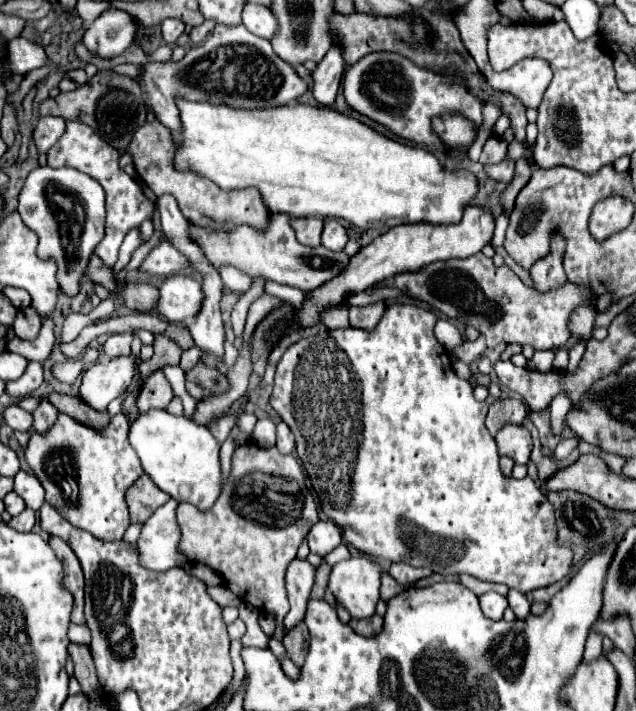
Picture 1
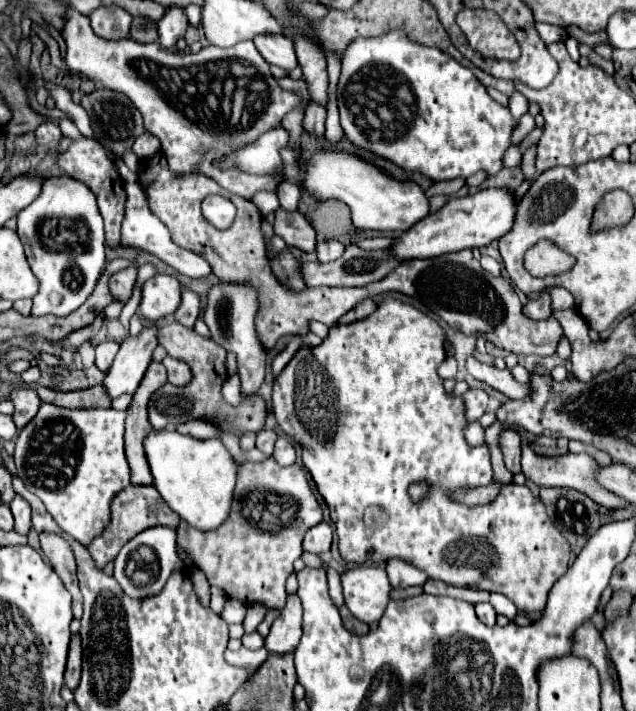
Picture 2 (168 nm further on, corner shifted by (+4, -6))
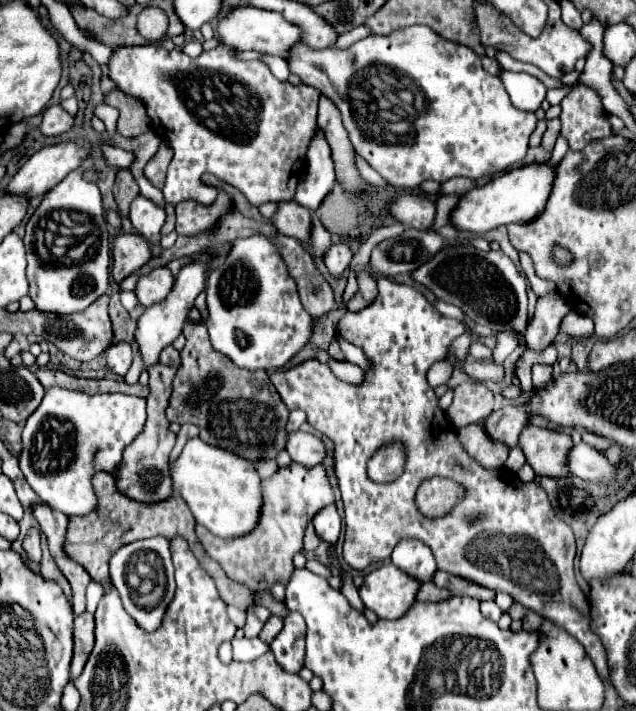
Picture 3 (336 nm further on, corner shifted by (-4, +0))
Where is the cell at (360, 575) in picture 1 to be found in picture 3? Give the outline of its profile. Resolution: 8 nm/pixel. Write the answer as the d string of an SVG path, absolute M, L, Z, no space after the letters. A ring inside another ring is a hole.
M382 564L382 568L364 576L360 586L360 598L364 606L378 614L378 618L400 618L416 598L420 582L400 572L394 564Z

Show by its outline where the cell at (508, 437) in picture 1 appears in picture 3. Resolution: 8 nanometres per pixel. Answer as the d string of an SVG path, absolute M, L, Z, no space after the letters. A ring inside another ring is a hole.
M520 446L512 448L512 450L510 450L510 456L508 456L508 460L506 460L506 468L512 470L512 472L518 472L524 464L526 464L526 456L524 456L522 448L520 448Z

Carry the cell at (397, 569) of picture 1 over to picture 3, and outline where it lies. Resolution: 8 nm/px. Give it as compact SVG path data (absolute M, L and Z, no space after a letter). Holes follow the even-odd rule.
M402 540L392 552L392 564L404 574L422 582L432 580L434 572L438 570L432 550L418 540Z

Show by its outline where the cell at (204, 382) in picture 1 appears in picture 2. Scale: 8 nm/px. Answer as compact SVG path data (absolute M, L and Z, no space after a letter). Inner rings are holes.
M166 356L166 358L162 360L162 364L164 364L166 370L168 370L168 382L170 382L170 384L176 384L176 386L188 384L188 380L190 380L192 374L190 374L186 362L180 362L180 360L172 358L172 356Z

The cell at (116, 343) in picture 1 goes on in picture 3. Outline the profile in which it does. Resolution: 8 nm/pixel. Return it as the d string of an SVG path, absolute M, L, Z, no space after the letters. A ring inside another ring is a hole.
M128 342L110 344L104 350L104 358L110 370L114 370L118 376L124 376L132 364L132 346Z

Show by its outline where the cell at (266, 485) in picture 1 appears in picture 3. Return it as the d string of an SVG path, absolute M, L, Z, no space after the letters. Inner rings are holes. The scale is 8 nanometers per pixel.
M292 462L290 466L278 468L270 478L262 480L264 508L260 508L260 524L248 536L238 536L236 540L220 540L212 536L202 524L196 524L196 536L210 558L214 558L226 572L226 576L238 584L244 584L252 592L268 592L274 584L286 586L292 578L294 554L302 550L302 538L308 522L326 508L334 504L334 492L326 478L326 468L318 466L300 466Z

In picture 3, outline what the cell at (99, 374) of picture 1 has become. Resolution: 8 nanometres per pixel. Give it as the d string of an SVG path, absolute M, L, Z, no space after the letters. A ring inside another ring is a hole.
M190 262L190 264L186 264L178 272L178 276L176 276L176 282L174 282L174 288L172 288L170 296L164 302L154 304L152 308L148 308L140 316L134 338L136 338L136 346L138 346L138 352L140 352L144 370L148 370L150 366L154 366L160 360L160 352L180 336L182 324L184 324L190 308L194 306L194 298L204 290L204 272L206 272L206 268L208 266L202 264L202 262Z

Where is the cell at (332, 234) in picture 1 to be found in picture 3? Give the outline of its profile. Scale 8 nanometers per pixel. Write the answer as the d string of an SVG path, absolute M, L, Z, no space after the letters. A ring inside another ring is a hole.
M346 242L332 244L328 248L328 252L324 254L324 262L326 262L332 276L340 276L348 268L350 260L352 260L352 250L350 250L350 246Z

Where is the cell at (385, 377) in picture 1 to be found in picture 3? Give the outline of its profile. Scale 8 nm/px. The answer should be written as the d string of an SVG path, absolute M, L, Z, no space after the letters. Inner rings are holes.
M390 278L377 279L378 298L360 312L346 312L338 323L341 336L354 346L360 346L370 360L370 368L366 370L366 378L360 384L348 384L334 376L328 364L320 364L310 358L288 370L278 370L270 374L272 384L276 386L286 408L304 410L306 422L328 436L334 442L334 470L338 478L338 486L344 502L344 520L346 520L346 540L344 540L344 560L350 568L364 570L370 562L382 562L390 558L394 546L400 540L414 538L430 546L434 558L438 562L438 570L444 570L452 576L460 576L472 580L484 588L506 592L520 602L522 606L534 610L556 626L564 628L570 636L574 636L592 658L598 674L606 684L610 684L610 668L604 646L600 638L590 628L590 602L574 576L574 556L576 556L576 540L572 528L560 522L552 512L550 500L546 492L536 482L522 482L514 472L506 468L484 468L476 462L466 448L460 444L456 428L446 418L446 412L438 404L438 396L434 388L428 384L426 374L430 366L448 356L448 346L454 338L464 334L464 326L458 320L442 316L418 290L406 284L396 284ZM388 442L404 444L404 472L394 482L374 482L368 476L366 464L372 458L374 450L386 446ZM430 476L448 476L466 486L466 498L444 518L426 518L418 512L414 504L416 488L424 478Z

